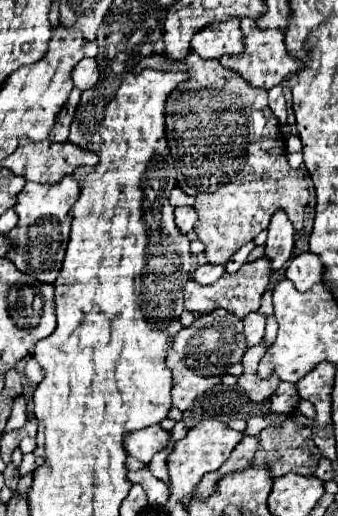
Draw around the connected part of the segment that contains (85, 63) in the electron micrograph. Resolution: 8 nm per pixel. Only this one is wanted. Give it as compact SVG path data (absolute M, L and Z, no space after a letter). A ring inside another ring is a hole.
M82 58L76 64L76 68L72 70L72 80L74 80L76 88L80 88L80 90L92 88L98 82L98 76L100 76L100 72L98 72L98 64L94 58Z

